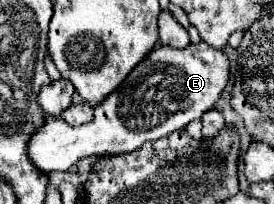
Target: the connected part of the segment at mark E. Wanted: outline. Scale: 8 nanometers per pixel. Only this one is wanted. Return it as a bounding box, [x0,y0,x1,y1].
[29,42,231,174]

